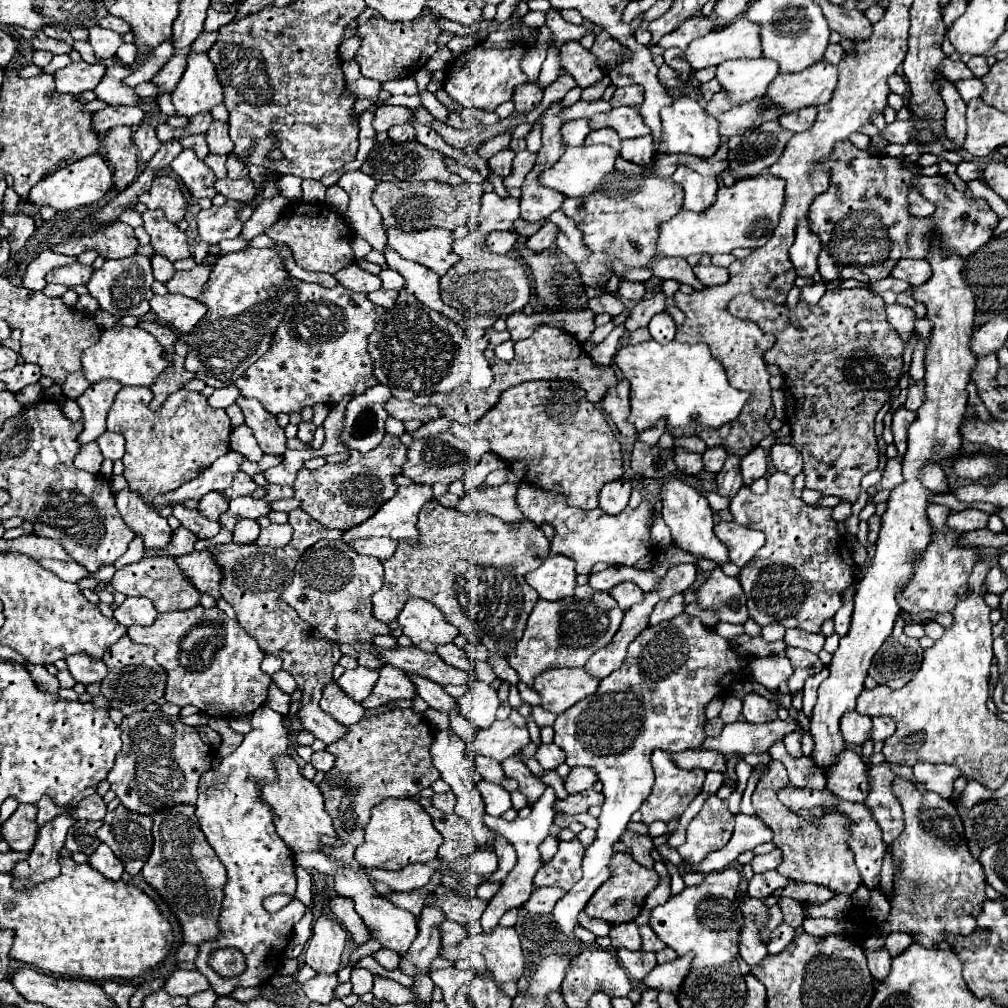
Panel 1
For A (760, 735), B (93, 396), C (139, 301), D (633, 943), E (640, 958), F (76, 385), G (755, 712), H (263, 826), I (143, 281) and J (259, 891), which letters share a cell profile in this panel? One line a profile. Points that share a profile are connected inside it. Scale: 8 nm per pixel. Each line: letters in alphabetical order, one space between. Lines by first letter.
A
B
C I
D
E
F
G
H J

